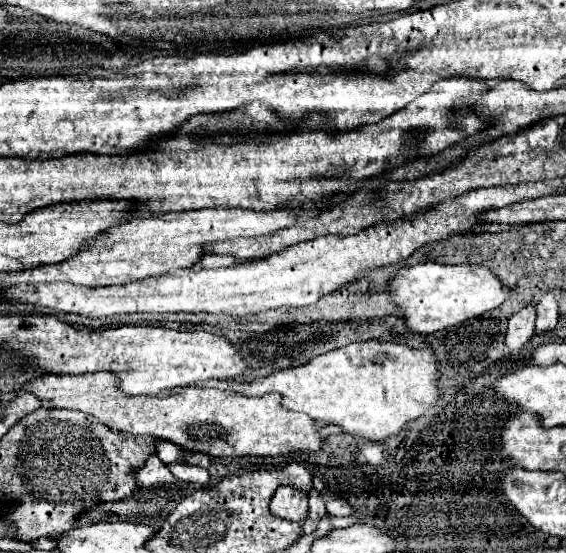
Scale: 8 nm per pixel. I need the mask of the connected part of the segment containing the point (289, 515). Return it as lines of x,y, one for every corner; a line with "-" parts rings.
279,486
271,498
271,512
283,520
303,522
309,512
307,494
301,494
291,486

